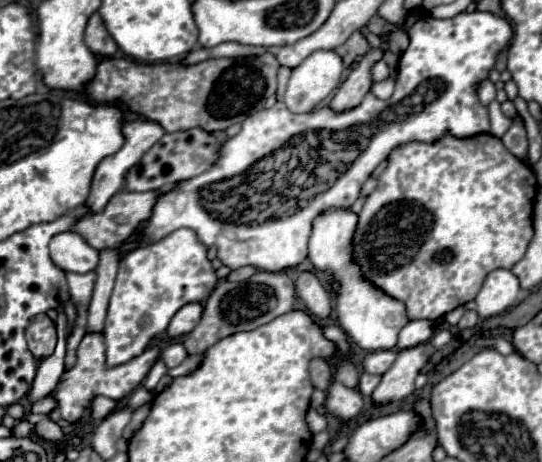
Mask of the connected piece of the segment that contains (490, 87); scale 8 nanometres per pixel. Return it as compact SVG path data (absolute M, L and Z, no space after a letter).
M483 79L483 83L477 83L477 95L483 105L489 105L495 99L495 85L489 79Z

